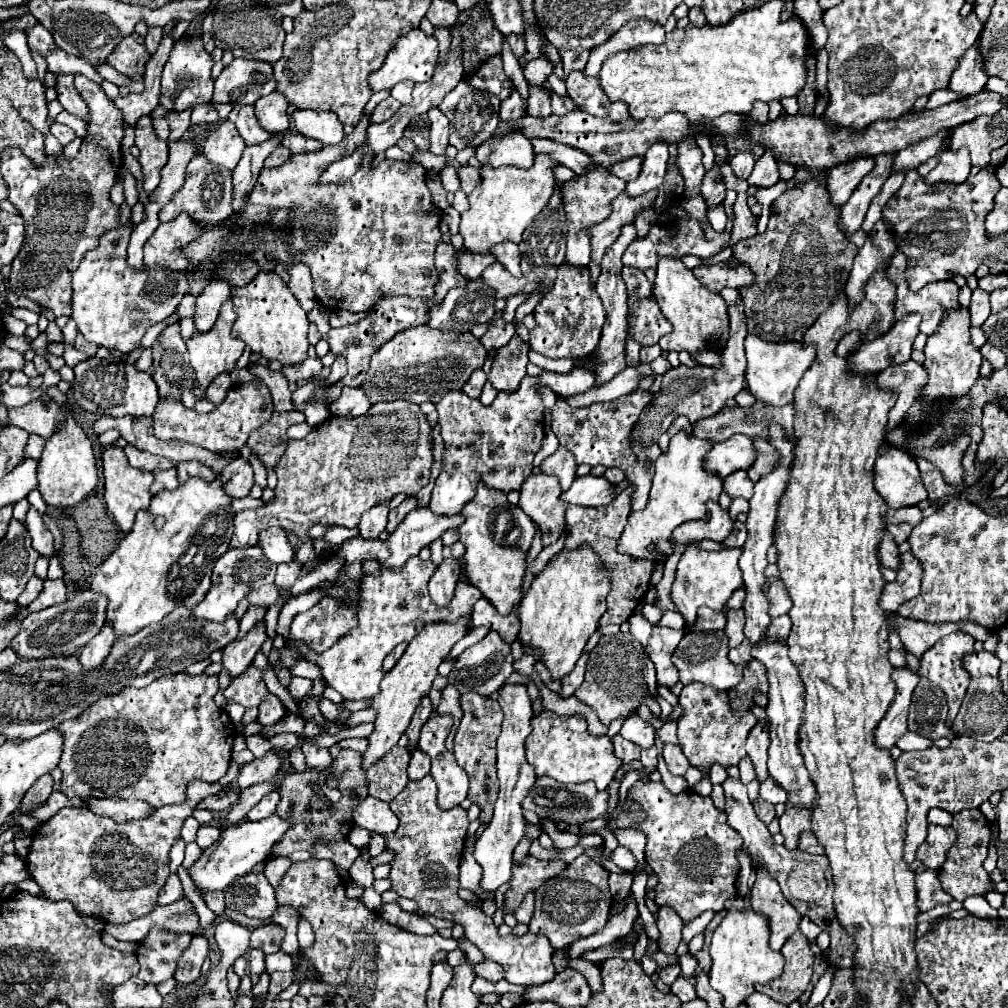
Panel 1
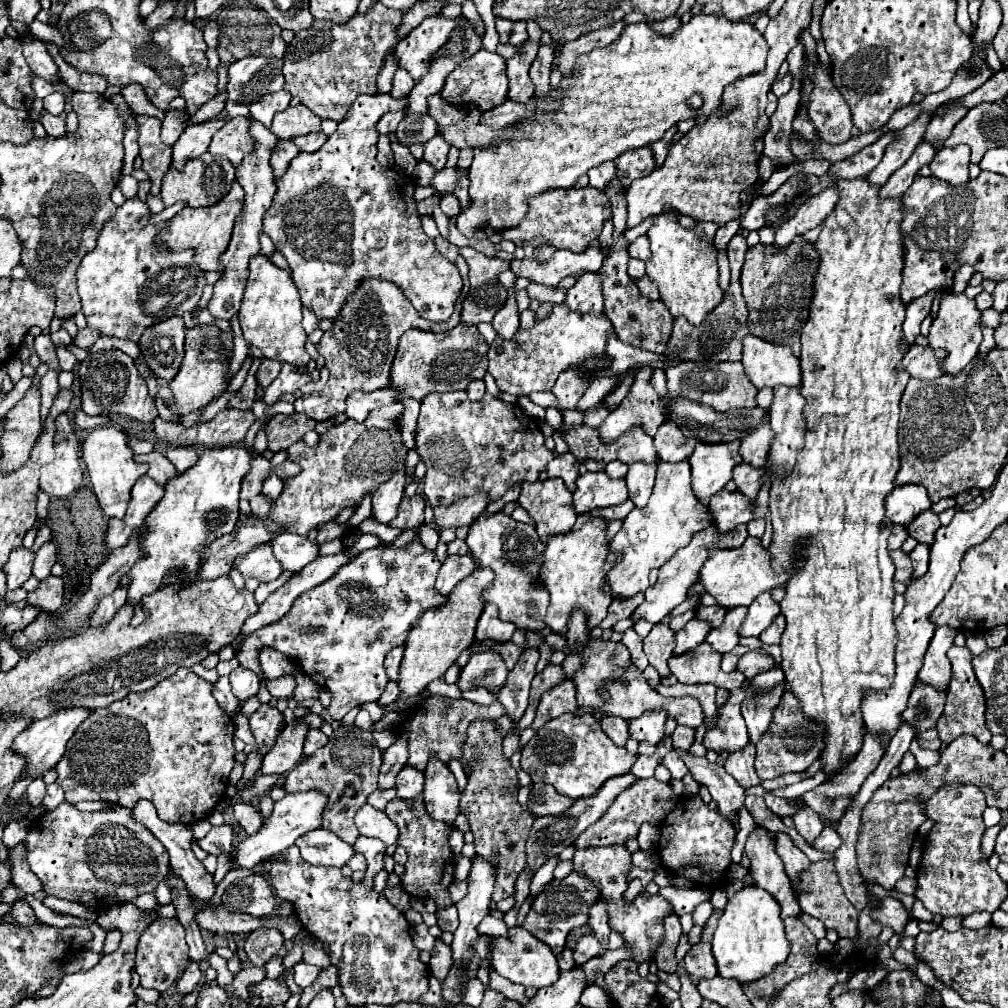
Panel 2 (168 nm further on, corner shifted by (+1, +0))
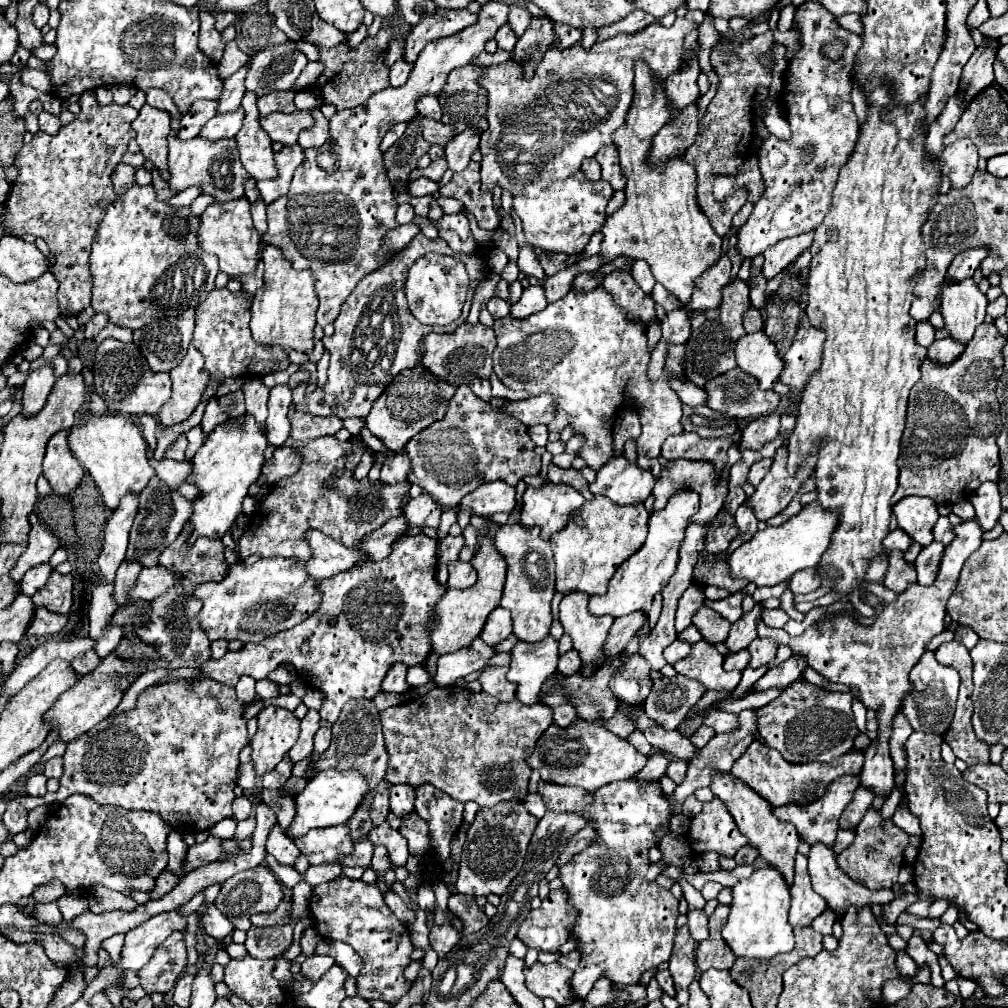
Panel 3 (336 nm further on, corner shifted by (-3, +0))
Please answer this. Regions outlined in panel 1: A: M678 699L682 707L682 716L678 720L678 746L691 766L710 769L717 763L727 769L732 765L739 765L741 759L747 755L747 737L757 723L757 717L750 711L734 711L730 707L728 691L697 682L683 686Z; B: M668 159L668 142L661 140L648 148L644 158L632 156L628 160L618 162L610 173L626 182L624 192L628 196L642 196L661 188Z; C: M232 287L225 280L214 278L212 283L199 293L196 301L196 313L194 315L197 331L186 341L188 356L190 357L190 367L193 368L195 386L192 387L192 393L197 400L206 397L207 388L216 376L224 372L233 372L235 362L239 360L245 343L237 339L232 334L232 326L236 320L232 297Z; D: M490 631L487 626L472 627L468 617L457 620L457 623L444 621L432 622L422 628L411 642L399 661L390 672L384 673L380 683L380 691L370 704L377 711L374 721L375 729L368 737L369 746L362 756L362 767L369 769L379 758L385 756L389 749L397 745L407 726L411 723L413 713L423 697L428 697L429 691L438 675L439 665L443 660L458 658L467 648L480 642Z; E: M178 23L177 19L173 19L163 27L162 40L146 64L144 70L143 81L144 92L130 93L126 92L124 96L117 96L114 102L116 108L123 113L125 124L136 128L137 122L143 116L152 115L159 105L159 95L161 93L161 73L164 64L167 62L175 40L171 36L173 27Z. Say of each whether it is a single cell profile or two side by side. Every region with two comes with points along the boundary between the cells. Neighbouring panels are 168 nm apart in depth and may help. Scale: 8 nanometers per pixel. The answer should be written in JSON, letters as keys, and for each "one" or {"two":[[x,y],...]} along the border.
{"A":"one","B":{"two":[[643,158],[638,176],[626,183]]},"C":{"two":[[230,299],[219,308],[214,324],[207,331],[197,331]]},"D":{"two":[[471,626],[450,649],[444,657],[445,659]]},"E":"one"}

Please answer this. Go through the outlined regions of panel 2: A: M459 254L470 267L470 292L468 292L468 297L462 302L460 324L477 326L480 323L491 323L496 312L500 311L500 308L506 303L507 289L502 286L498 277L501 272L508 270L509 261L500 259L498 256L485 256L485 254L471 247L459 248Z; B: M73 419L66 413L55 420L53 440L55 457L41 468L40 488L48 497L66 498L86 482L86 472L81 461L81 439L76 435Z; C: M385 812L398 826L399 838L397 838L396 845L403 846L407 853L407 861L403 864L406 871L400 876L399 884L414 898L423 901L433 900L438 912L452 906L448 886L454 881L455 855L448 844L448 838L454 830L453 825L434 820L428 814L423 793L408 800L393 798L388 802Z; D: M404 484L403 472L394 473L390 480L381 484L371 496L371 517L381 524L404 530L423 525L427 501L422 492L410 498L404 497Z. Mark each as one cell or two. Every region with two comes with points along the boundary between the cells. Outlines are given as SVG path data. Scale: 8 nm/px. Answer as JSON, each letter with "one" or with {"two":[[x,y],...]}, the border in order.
{"A":"one","B":"one","C":"one","D":{"two":[[403,496],[399,502],[397,514],[389,522],[389,525]]}}

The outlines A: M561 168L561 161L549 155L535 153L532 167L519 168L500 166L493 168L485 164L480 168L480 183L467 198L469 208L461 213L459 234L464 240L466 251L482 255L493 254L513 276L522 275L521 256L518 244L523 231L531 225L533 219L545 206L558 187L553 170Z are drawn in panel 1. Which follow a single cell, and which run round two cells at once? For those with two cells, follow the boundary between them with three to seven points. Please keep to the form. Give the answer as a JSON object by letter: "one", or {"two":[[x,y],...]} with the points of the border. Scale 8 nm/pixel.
{"A":{"two":[[517,245],[511,240],[505,240],[496,244],[489,251],[490,253]]}}

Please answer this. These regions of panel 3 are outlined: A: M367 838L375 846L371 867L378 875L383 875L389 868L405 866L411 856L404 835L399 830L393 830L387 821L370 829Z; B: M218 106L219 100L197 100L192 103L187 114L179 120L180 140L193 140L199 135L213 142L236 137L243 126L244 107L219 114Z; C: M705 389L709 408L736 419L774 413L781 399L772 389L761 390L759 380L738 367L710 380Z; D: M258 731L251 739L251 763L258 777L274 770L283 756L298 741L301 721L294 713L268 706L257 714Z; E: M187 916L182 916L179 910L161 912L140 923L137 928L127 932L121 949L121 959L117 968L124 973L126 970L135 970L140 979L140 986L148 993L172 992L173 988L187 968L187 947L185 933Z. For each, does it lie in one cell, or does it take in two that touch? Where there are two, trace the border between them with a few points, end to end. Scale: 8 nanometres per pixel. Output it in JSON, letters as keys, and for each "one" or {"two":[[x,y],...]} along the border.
{"A":{"two":[[375,847],[381,846],[384,849],[391,867]]},"B":{"two":[[218,114],[216,113],[199,130],[199,134]]},"C":"one","D":"one","E":{"two":[[184,933],[177,930],[172,931],[159,944],[149,960],[137,973]]}}

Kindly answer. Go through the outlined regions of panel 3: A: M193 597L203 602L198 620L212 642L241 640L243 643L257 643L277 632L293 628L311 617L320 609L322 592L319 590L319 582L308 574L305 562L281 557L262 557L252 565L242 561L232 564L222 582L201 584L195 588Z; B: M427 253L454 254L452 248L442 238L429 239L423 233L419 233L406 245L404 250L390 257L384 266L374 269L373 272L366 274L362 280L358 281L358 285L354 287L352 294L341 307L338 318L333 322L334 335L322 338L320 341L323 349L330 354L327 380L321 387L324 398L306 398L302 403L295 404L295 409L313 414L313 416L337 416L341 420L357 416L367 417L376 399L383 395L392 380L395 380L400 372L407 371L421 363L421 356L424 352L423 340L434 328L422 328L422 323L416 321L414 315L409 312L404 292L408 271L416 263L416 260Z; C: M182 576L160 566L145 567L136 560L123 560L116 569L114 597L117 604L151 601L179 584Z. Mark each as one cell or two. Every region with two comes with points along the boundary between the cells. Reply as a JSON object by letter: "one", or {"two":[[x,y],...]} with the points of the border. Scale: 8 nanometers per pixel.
{"A":"one","B":"one","C":{"two":[[144,566],[125,593],[127,602]]}}

